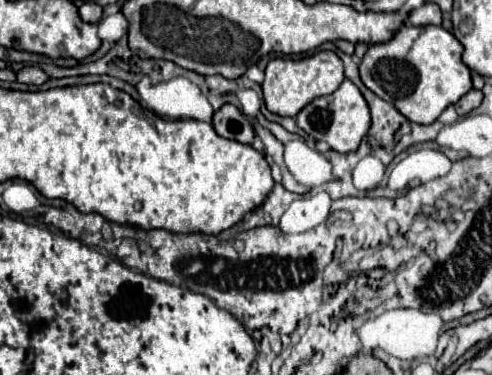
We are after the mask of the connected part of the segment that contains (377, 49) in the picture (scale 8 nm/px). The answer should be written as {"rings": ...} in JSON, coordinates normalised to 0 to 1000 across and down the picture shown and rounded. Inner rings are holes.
{"rings":[[[819,64],[807,85],[799,85],[795,107],[750,123],[746,144],[738,149],[738,160],[730,171],[730,192],[734,192],[738,224],[754,245],[762,245],[770,261],[791,267],[827,320],[848,325],[848,331],[880,331],[888,320],[888,309],[913,277],[925,277],[941,251],[949,251],[961,235],[957,187],[941,171],[937,144],[941,144],[937,112],[904,75],[876,69],[876,64],[868,64],[868,69]]]}

